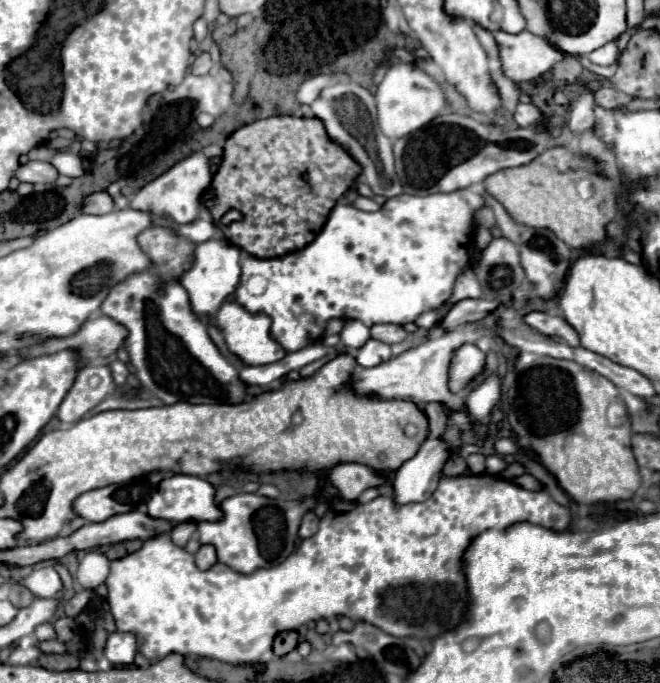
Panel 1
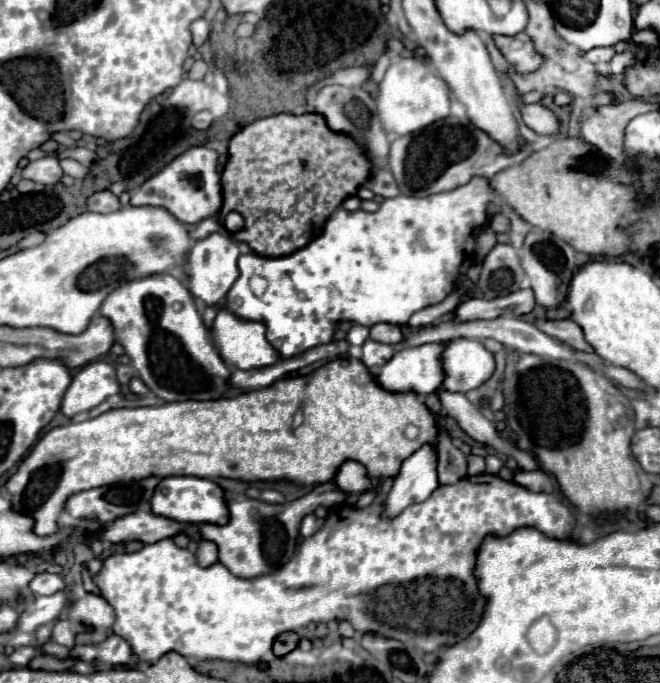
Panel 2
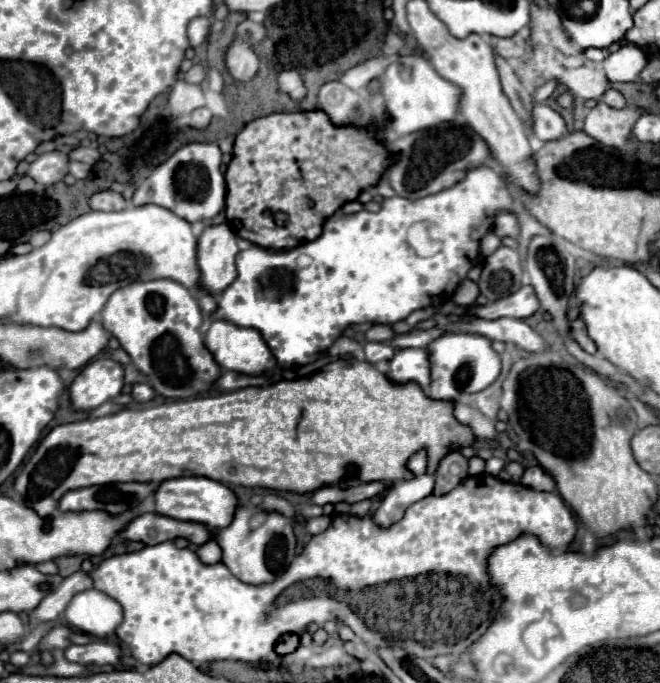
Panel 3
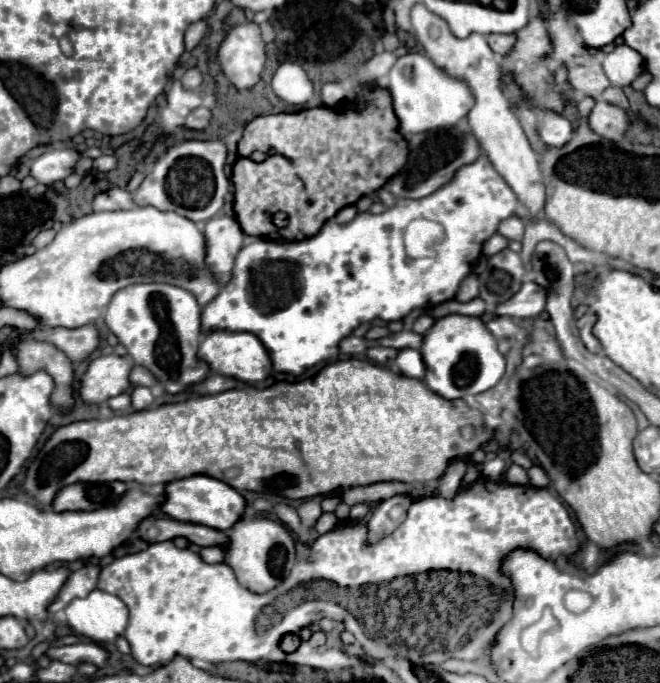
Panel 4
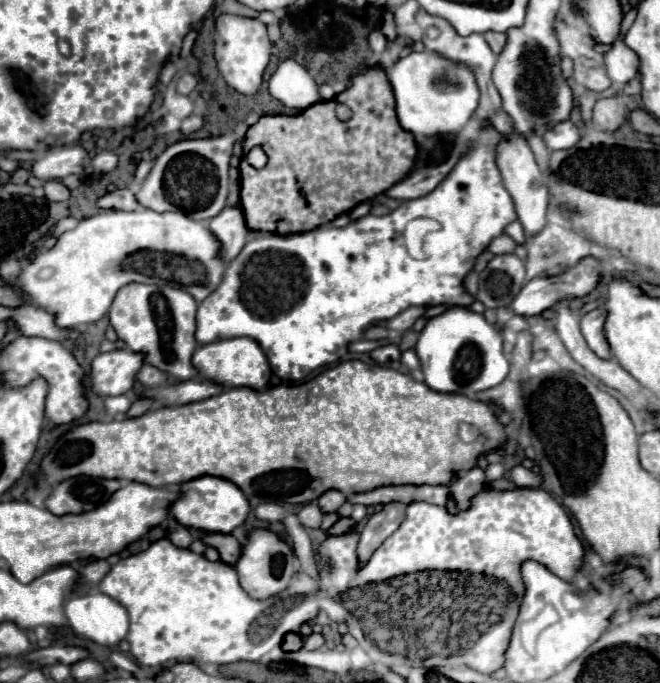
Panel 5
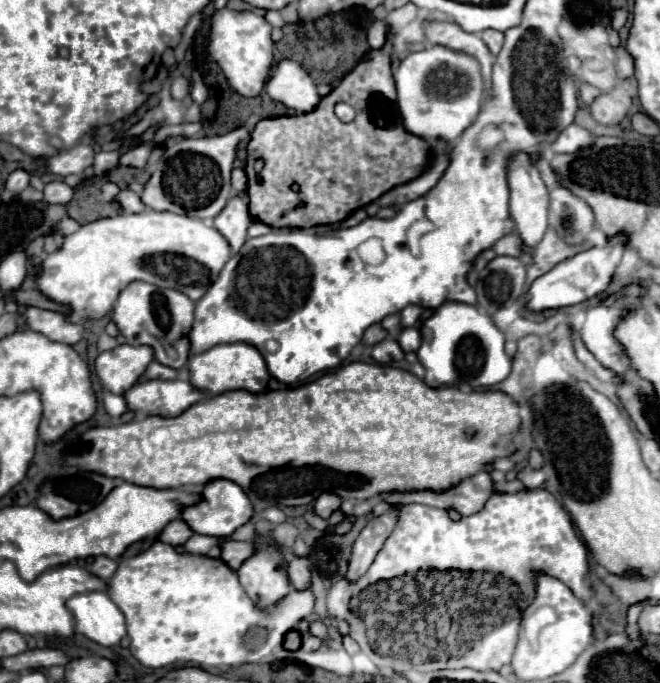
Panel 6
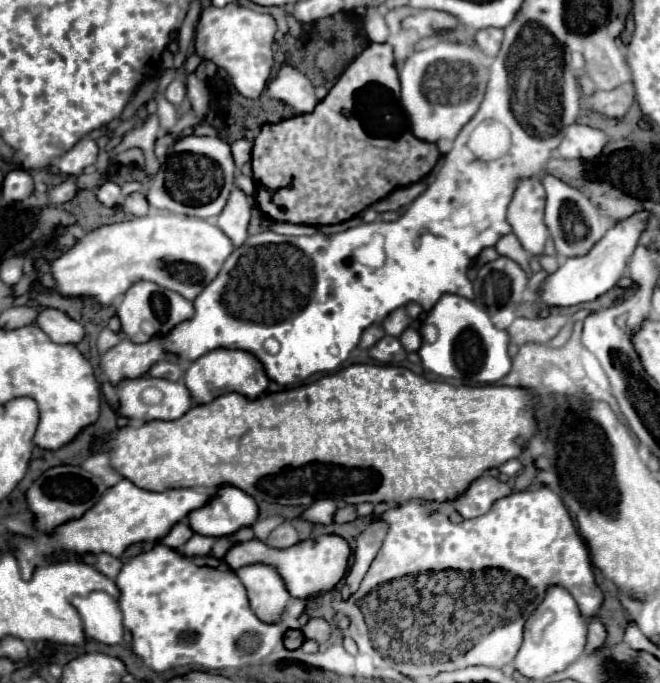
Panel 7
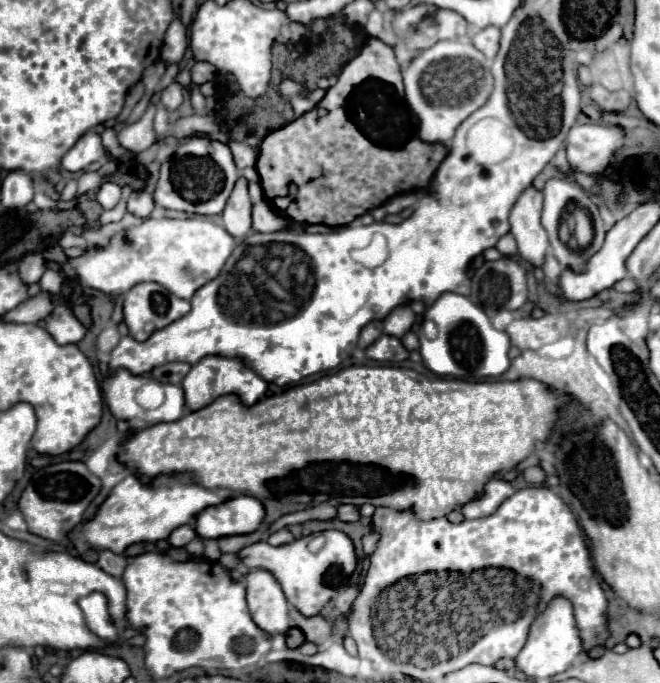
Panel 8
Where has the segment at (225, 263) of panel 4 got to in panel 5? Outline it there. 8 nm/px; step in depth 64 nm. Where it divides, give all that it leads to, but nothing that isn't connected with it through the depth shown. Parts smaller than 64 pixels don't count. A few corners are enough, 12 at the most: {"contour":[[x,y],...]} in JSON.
{"contour":[[240,204],[210,220],[222,258],[234,260],[248,236]]}

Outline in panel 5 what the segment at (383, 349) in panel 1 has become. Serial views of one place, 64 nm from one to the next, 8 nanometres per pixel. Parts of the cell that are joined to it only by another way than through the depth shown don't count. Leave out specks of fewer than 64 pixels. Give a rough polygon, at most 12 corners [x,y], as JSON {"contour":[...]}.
{"contour":[[386,344],[370,352],[378,364],[400,360],[400,348]]}

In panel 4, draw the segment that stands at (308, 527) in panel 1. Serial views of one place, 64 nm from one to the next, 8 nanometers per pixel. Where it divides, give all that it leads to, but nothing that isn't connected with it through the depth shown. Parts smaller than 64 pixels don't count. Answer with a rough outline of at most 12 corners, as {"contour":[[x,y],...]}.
{"contour":[[322,514],[314,528],[326,534],[338,522],[336,514]]}

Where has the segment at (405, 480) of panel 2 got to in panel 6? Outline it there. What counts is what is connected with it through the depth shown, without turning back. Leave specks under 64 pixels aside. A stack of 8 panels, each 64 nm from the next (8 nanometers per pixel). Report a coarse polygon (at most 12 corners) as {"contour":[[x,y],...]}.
{"contour":[[398,510],[372,518],[354,542],[348,582],[366,574]]}

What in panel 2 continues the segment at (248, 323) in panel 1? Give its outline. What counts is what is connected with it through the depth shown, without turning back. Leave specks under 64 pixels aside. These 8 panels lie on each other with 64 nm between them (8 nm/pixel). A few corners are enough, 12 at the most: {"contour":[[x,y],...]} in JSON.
{"contour":[[222,308],[212,342],[228,366],[252,370],[280,360],[264,326]]}

